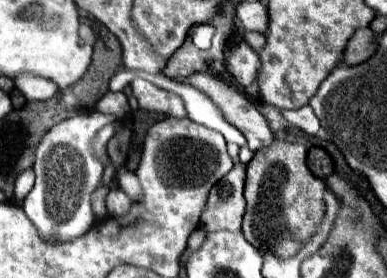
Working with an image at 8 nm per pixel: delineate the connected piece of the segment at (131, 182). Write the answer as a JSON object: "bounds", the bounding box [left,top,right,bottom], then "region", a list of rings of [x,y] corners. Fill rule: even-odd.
{"bounds":[117,167,143,203],"region":[[[121,167],[119,173],[117,173],[117,179],[119,179],[119,187],[129,195],[129,199],[131,199],[133,203],[137,203],[137,201],[141,199],[143,189],[139,187],[139,181],[137,181],[135,173],[129,173],[125,167]]]}

